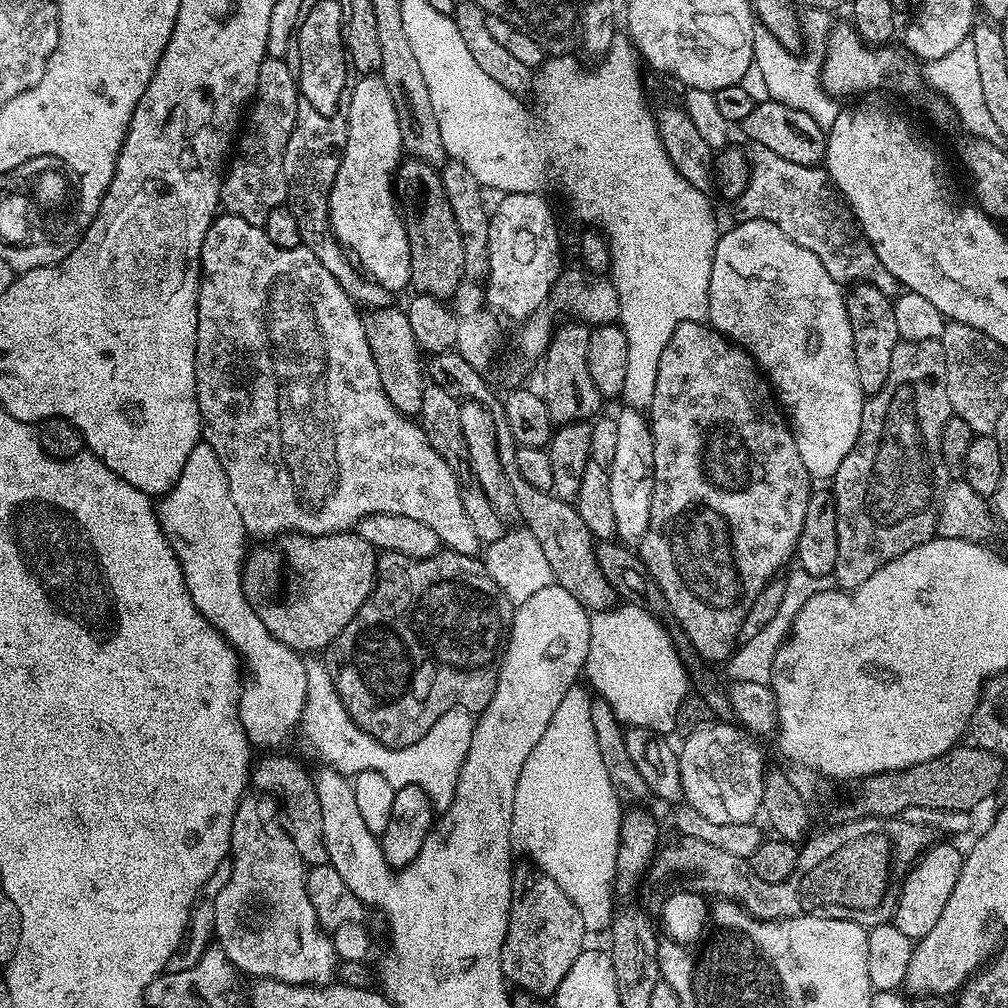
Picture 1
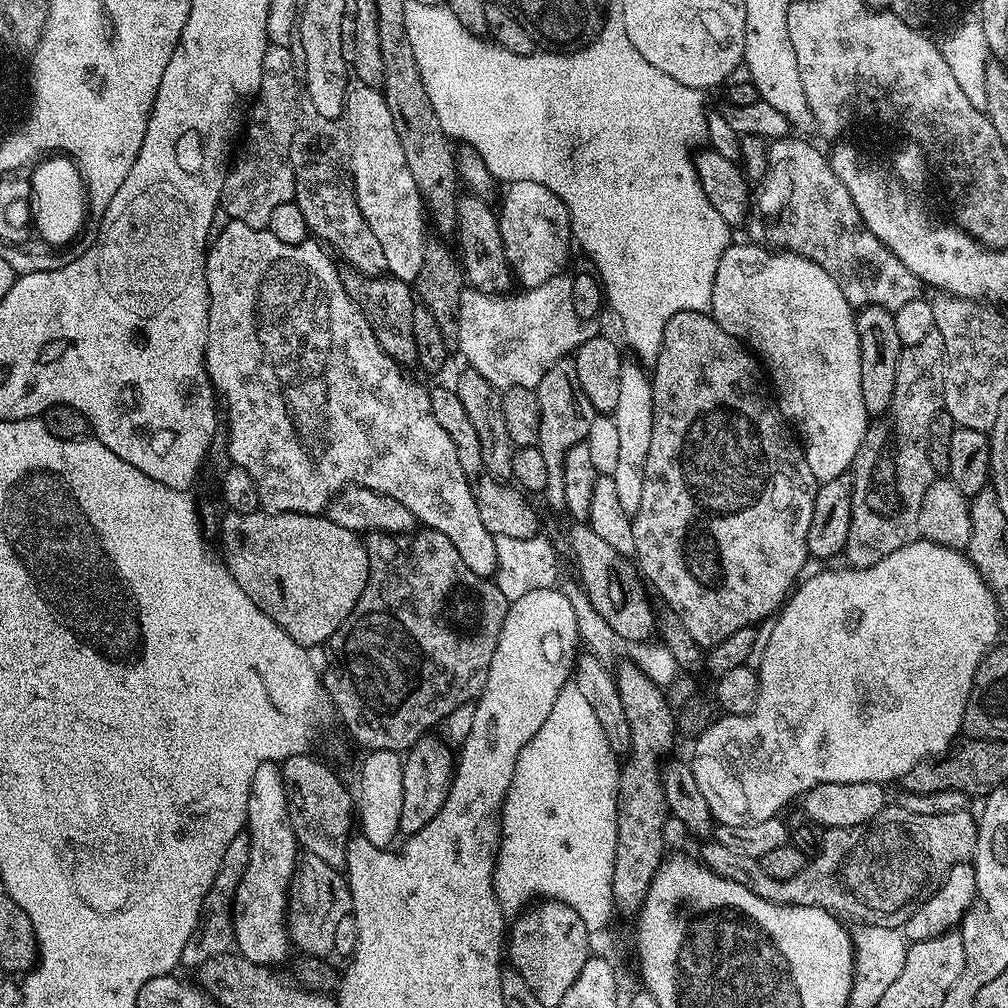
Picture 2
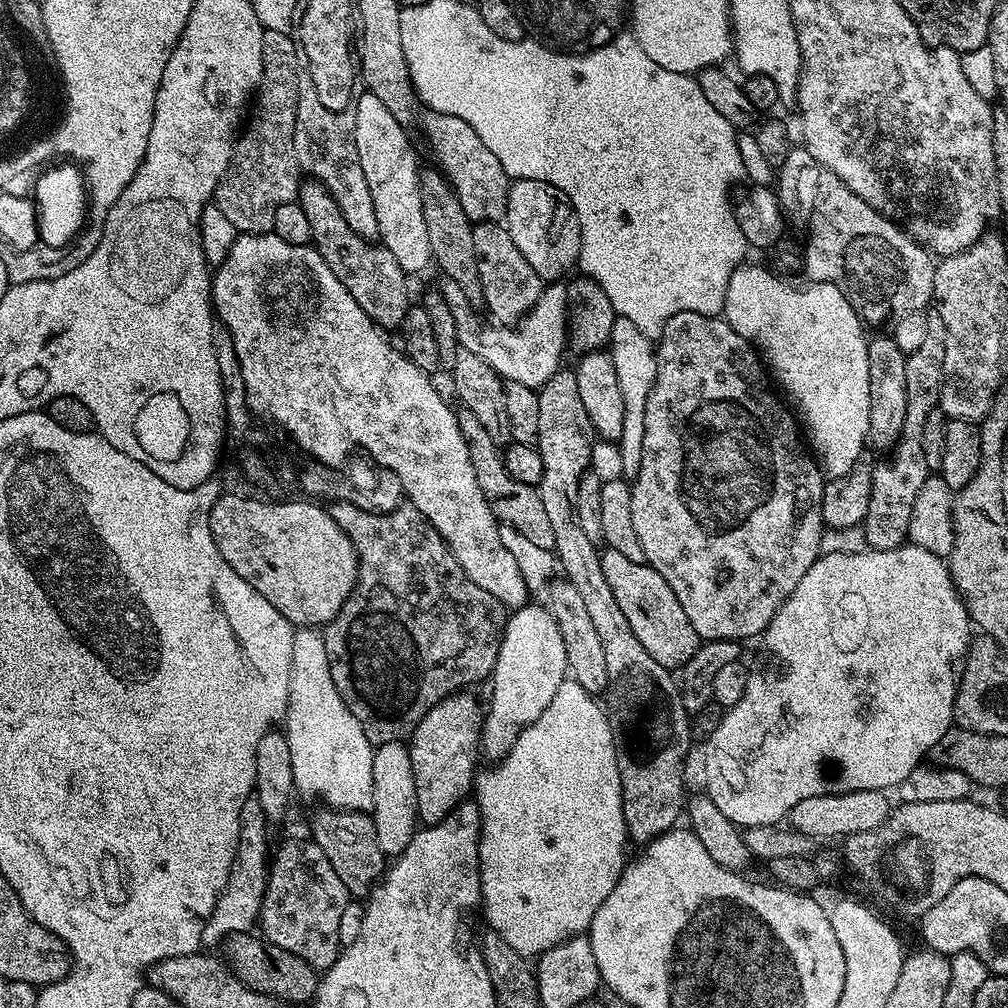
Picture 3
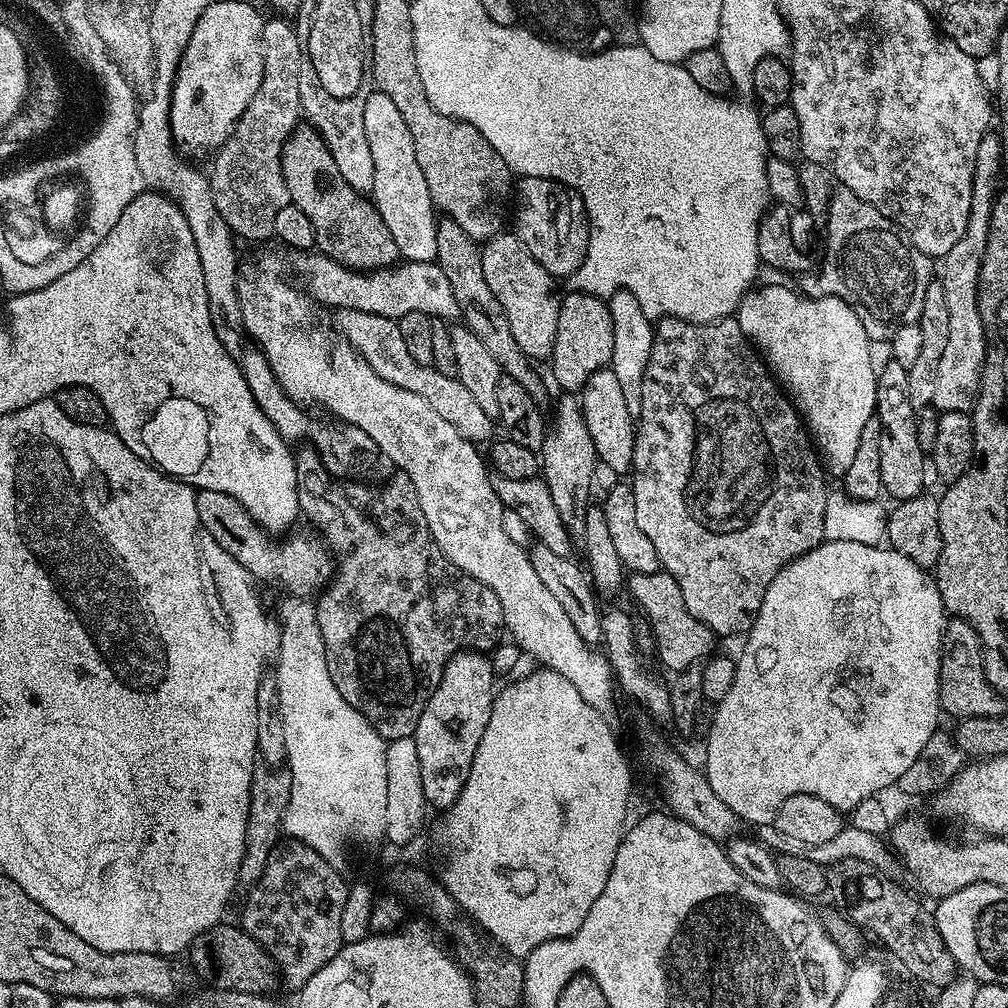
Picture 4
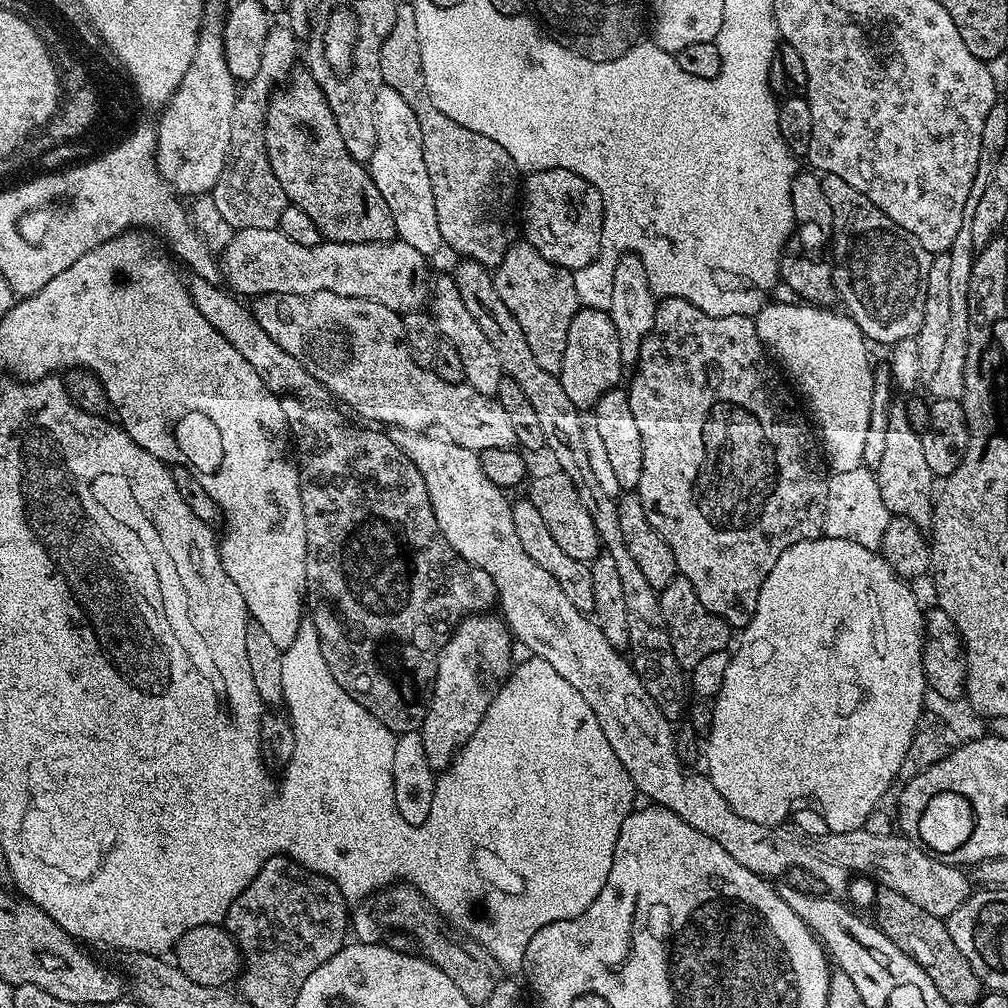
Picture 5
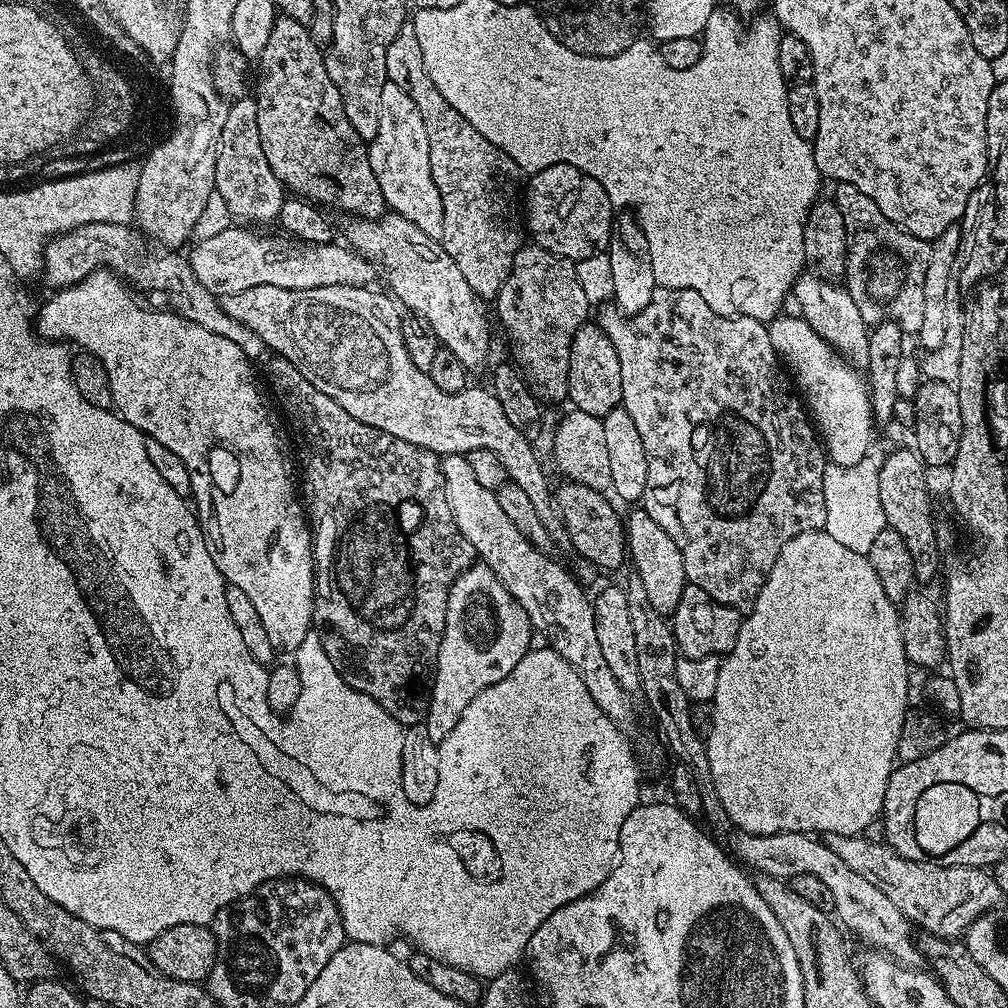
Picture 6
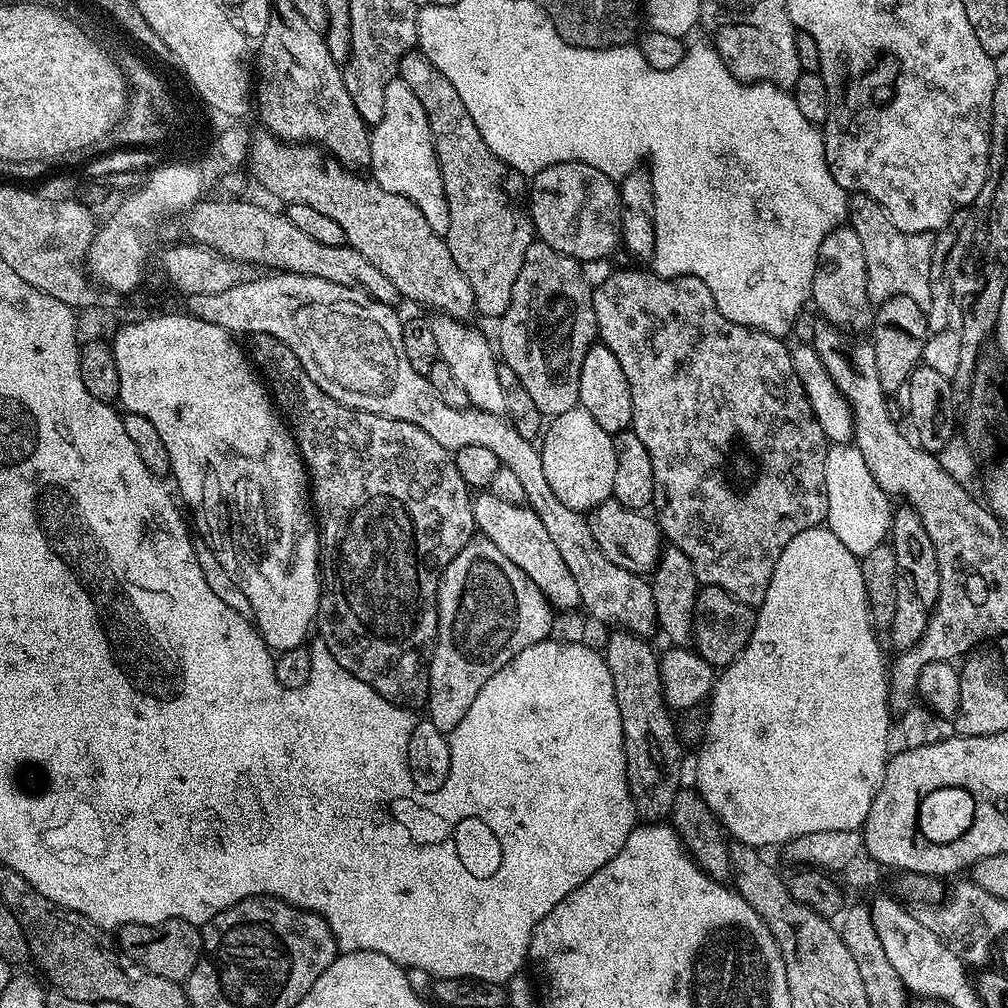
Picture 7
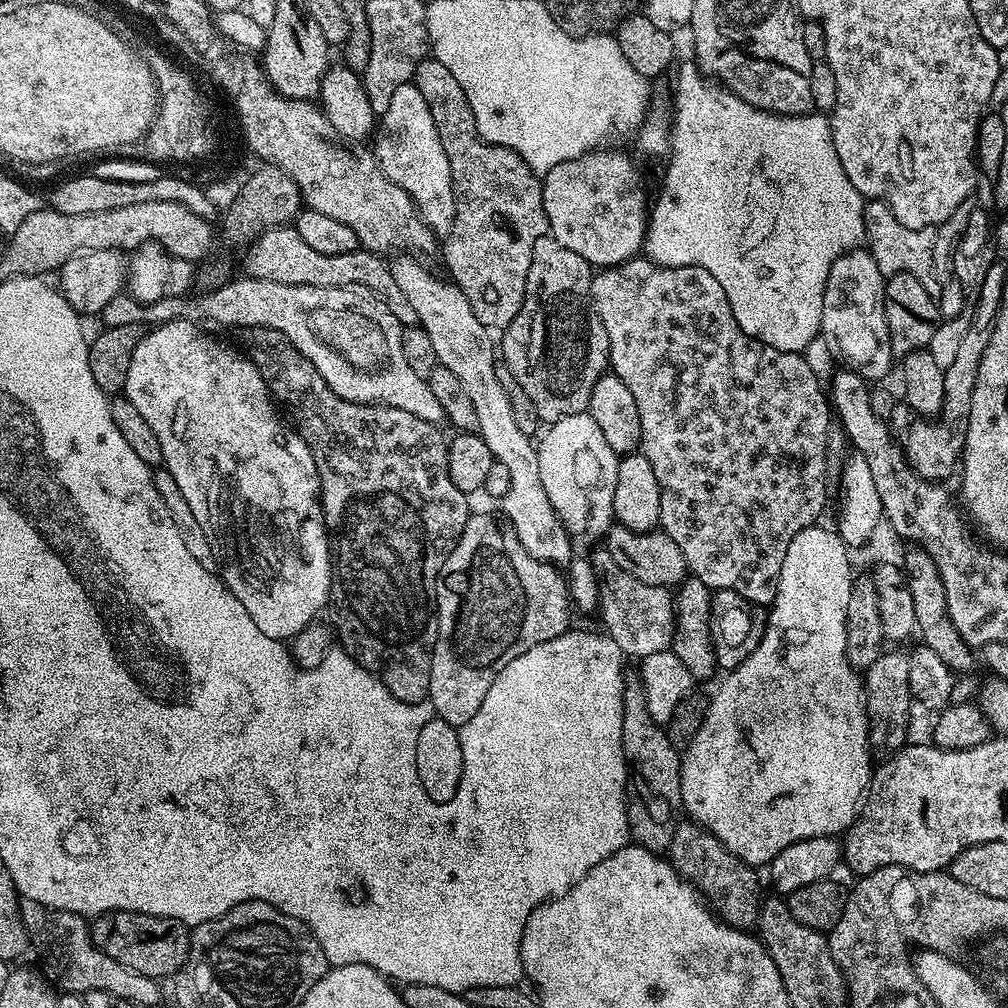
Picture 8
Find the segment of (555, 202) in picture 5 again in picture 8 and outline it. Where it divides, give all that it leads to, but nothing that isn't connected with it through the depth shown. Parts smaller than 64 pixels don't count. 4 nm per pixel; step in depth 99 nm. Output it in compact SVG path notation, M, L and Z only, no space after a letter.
M597 150L595 152L587 152L573 160L563 160L558 166L554 166L542 176L542 206L546 210L546 218L548 219L548 231L551 236L558 242L562 242L562 246L566 246L566 250L574 250L574 254L582 254L582 258L586 258L586 262L600 268L610 268L614 264L623 264L624 261L633 259L637 255L636 252L640 247L645 247L646 237L648 234L648 217L650 215L649 201L644 201L644 184L640 181L640 172L636 169L636 164L624 152L604 152L608 150Z

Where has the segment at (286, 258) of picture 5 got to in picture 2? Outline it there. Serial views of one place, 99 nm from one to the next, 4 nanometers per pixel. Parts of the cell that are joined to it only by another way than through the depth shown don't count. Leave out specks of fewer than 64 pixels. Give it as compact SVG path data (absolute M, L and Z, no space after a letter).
M561 274L542 282L542 286L520 290L517 296L513 294L489 294L479 292L476 288L463 287L458 298L458 338L456 348L468 361L467 367L472 368L486 382L496 389L530 388L535 390L538 382L542 382L542 374L554 366L554 362L571 357L582 342L597 335L596 320L583 320L570 310L570 286L572 277Z

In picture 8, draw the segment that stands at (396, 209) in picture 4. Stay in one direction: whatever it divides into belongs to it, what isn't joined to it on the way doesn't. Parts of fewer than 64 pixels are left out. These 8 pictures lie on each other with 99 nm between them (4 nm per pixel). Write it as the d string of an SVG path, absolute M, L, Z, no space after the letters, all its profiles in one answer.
M408 83L399 86L391 97L390 106L387 107L384 115L378 120L378 131L375 133L376 144L374 143L374 155L380 163L380 169L410 198L415 202L416 209L420 211L420 217L428 224L428 229L437 238L443 238L450 234L454 226L454 214L456 213L456 199L454 198L454 186L450 174L450 162L446 158L446 150L442 150L442 138L438 138L438 130L434 126L434 117L430 115L430 106L426 106L426 98L417 90L415 83Z

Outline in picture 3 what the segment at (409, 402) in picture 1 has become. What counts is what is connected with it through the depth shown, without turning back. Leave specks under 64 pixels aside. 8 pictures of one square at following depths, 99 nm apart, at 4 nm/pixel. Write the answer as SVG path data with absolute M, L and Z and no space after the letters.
M309 179L301 183L298 202L302 210L306 210L306 218L310 221L310 234L316 252L322 254L326 266L334 270L342 286L350 290L354 302L358 302L358 306L362 306L362 310L366 310L368 317L376 321L381 329L399 329L410 307L408 301L410 276L402 270L402 266L398 266L394 254L390 254L390 250L386 250L383 244L366 241L358 234L354 234L354 230L350 230L350 222L342 218L342 210L334 202L326 186L317 180Z

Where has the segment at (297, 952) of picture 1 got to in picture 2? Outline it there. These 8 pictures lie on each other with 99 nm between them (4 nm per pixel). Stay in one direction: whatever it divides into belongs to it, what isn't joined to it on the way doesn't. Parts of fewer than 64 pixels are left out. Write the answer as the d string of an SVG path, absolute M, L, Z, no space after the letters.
M263 762L250 782L246 835L250 842L250 862L236 887L232 903L234 948L250 962L280 966L288 956L288 888L296 872L298 845L288 813L288 795L280 764Z

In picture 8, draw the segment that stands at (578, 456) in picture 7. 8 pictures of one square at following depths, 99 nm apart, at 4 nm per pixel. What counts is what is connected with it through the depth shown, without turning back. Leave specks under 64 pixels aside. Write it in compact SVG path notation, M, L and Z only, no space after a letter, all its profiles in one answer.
M587 412L551 421L539 433L536 453L542 490L546 490L561 524L576 538L603 537L614 523L614 486L618 486L620 457L610 450L598 422Z

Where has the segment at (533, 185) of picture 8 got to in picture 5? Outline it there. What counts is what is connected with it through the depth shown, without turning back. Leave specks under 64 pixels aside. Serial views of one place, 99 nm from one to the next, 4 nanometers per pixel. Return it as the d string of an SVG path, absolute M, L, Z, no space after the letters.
M397 3L394 26L382 42L380 51L380 73L384 79L383 84L398 90L406 102L410 102L410 110L418 118L418 126L422 130L422 159L426 162L426 174L430 174L430 190L434 190L434 210L438 214L438 230L442 234L444 244L457 252L457 257L473 260L484 265L485 268L495 269L500 264L506 250L514 242L518 232L518 224L512 221L512 207L518 204L518 169L516 164L494 142L494 138L486 138L486 134L478 134L478 130L470 130L454 118L446 118L442 110L434 106L428 96L428 87L424 84L424 71L422 70L422 50L418 46L418 18L416 17L415 3Z

